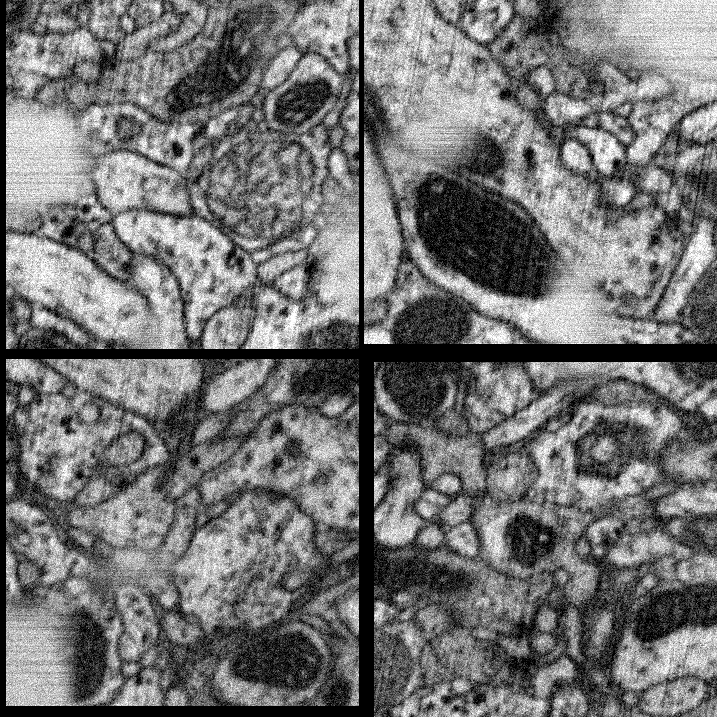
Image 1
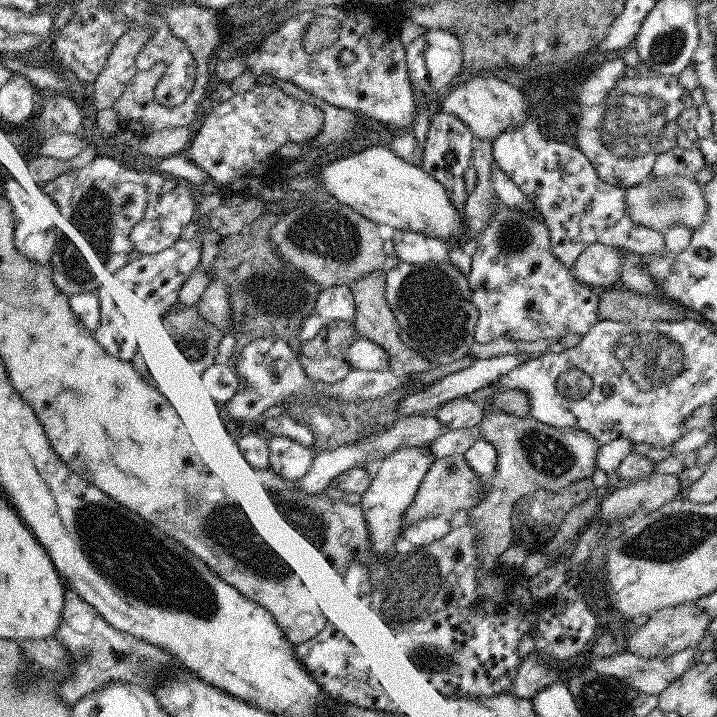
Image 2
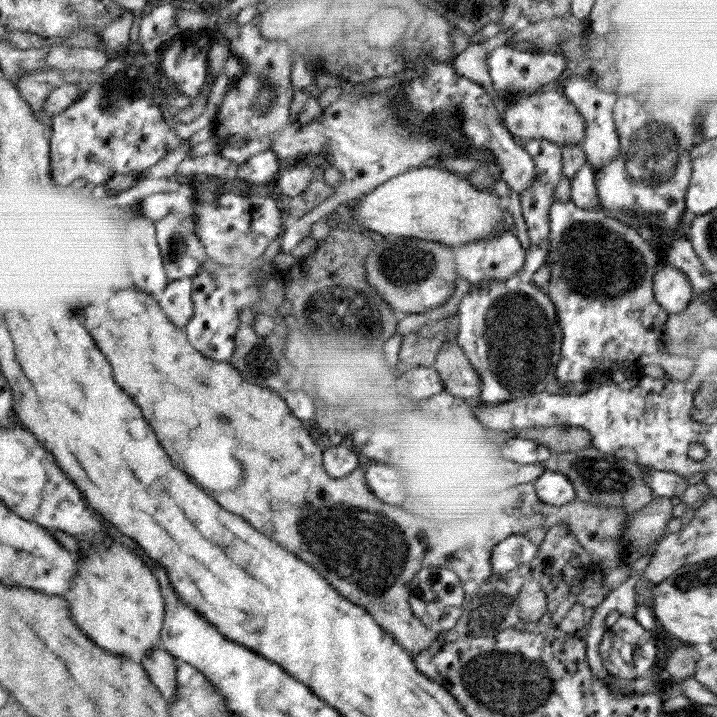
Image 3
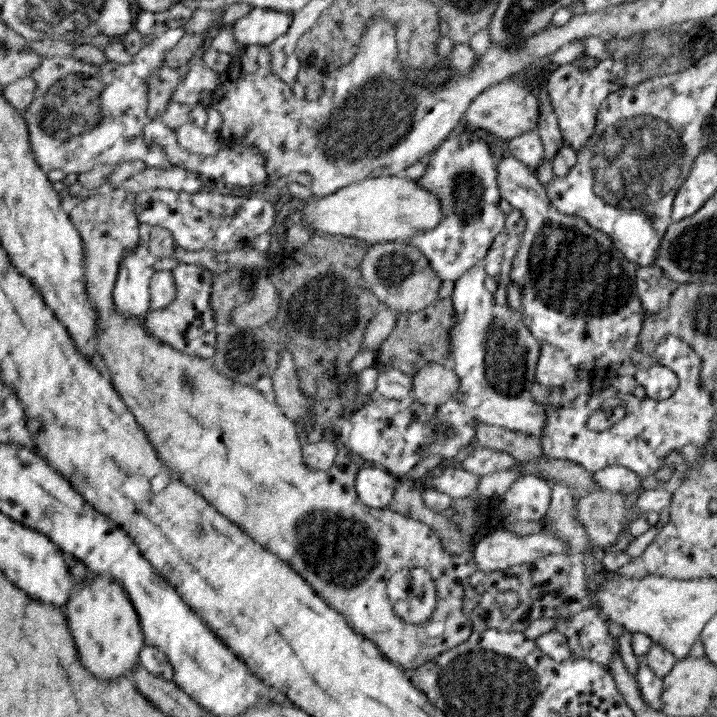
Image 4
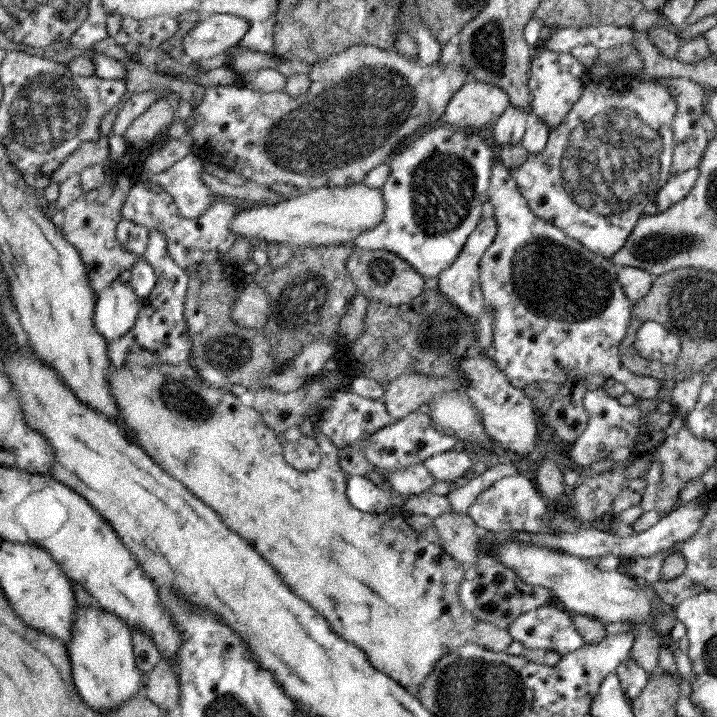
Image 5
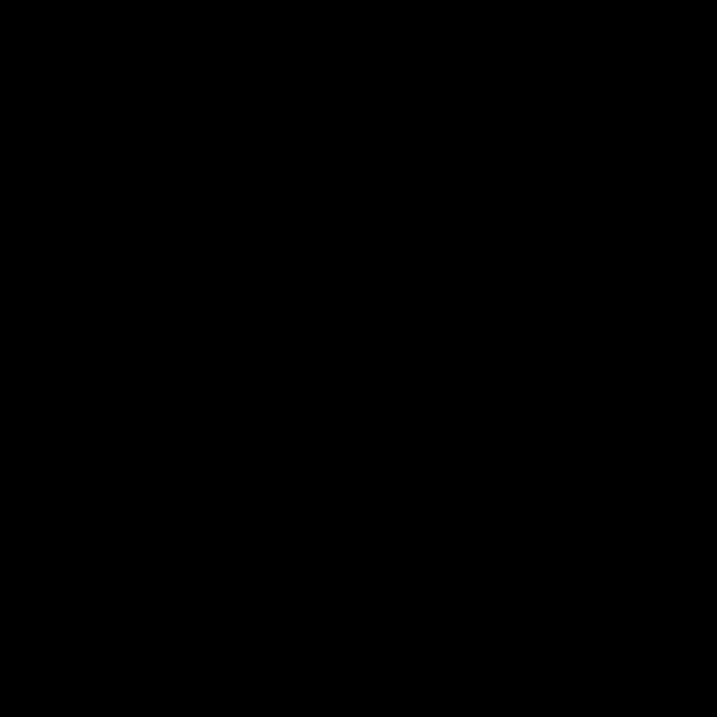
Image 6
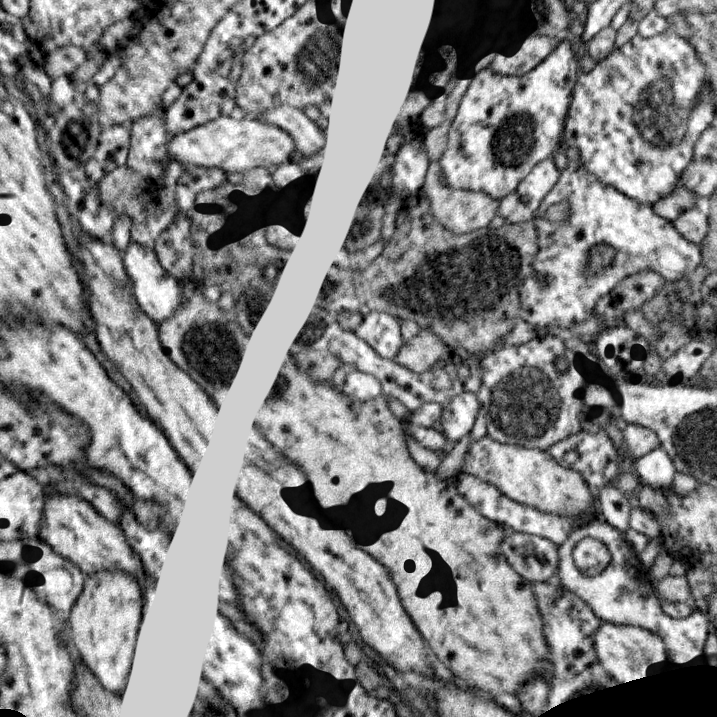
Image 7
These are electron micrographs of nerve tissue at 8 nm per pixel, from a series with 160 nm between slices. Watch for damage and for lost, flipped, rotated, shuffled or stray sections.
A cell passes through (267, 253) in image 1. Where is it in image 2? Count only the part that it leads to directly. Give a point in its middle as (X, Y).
(677, 162)

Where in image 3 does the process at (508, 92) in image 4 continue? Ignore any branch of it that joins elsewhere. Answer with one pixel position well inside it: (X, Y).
(549, 116)

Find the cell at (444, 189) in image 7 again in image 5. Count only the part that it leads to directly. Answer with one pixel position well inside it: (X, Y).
(381, 276)

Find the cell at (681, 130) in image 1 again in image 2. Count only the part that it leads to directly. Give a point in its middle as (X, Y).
(483, 373)

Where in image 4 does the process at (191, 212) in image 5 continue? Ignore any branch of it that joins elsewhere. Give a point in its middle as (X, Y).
(175, 179)

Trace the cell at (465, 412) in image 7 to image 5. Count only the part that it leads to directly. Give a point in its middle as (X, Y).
(447, 467)

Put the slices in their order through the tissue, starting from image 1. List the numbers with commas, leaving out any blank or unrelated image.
1, 2, 3, 4, 5, 7

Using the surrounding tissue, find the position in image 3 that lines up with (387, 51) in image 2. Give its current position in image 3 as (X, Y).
(474, 77)

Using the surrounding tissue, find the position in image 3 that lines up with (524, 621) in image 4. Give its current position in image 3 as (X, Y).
(551, 615)

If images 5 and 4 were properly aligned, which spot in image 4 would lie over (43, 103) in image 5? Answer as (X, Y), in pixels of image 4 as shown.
(68, 96)

